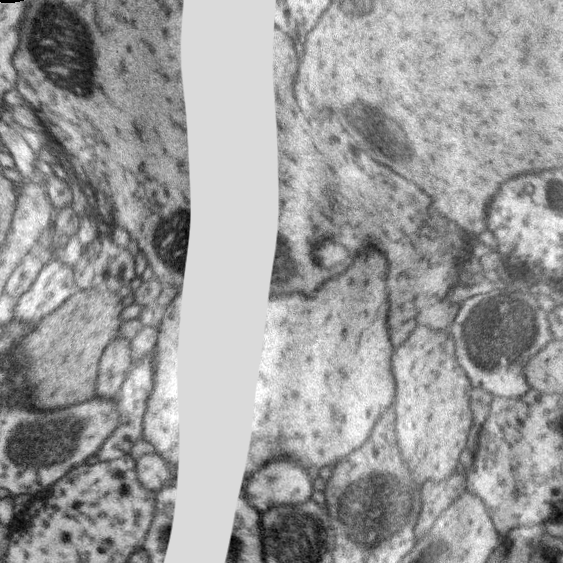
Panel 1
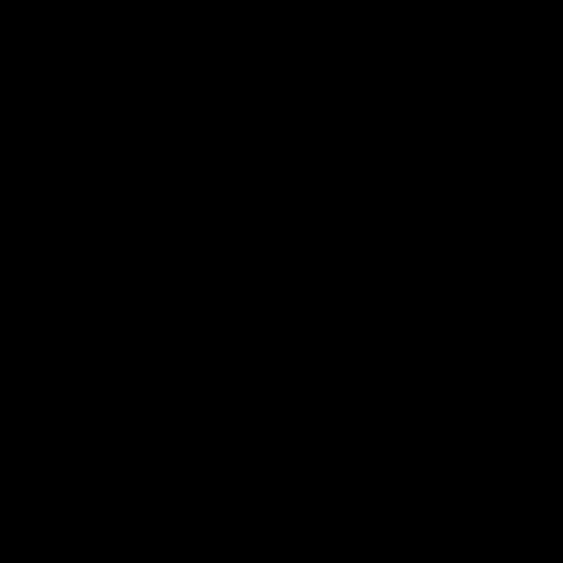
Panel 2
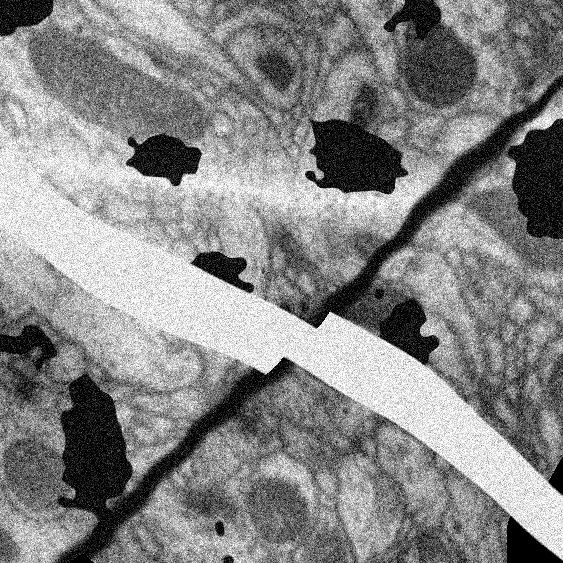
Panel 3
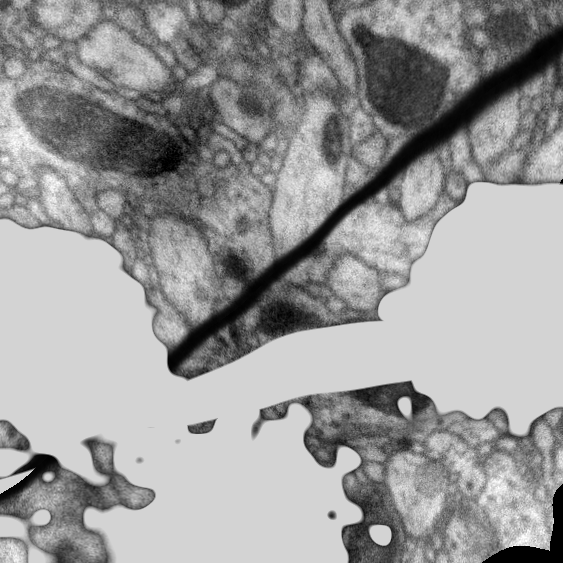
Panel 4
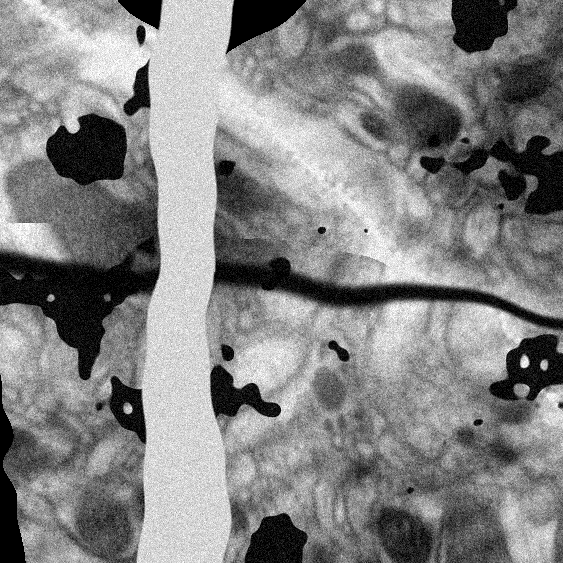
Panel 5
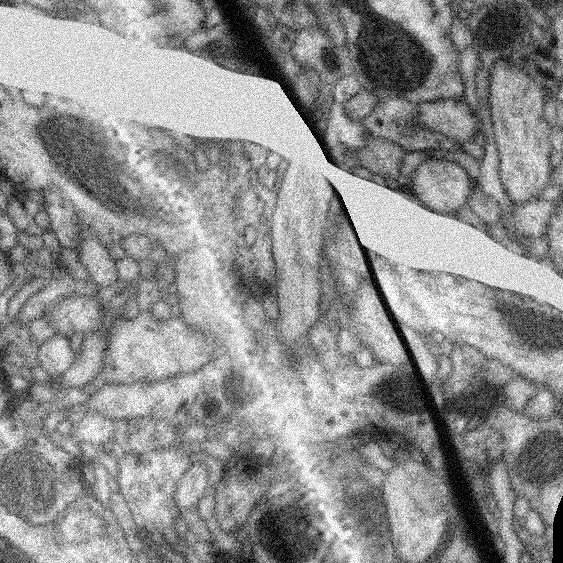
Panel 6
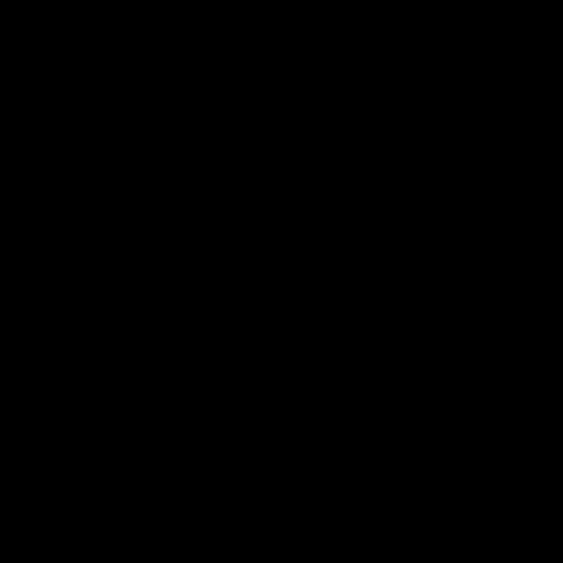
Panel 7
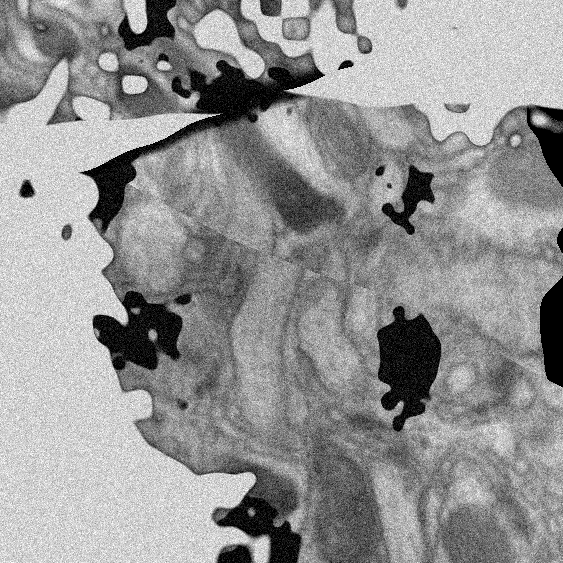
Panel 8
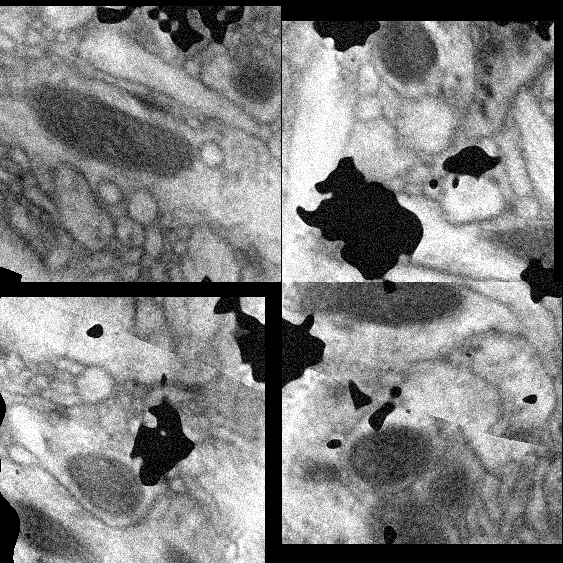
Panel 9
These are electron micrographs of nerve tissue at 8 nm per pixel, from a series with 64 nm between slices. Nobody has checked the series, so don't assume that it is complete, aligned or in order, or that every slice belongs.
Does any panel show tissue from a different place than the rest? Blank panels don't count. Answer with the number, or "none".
1

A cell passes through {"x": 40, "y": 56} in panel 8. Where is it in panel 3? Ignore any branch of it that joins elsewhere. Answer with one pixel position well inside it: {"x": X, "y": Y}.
{"x": 143, "y": 9}

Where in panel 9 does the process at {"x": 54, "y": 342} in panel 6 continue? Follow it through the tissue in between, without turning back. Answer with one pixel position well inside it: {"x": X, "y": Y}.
{"x": 95, "y": 386}

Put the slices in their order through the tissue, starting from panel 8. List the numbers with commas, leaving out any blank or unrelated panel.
8, 5, 6, 4, 3, 9

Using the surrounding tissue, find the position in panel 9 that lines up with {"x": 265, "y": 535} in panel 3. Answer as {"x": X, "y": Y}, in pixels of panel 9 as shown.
{"x": 374, "y": 483}

